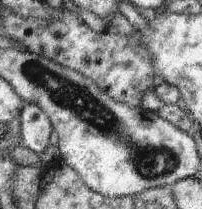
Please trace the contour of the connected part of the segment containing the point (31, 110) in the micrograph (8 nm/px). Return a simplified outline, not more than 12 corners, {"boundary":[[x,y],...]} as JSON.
{"boundary":[[37,104],[20,112],[21,142],[45,152],[53,126]]}

